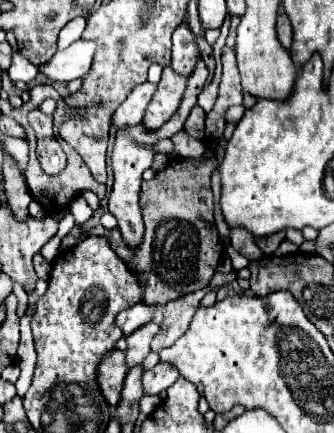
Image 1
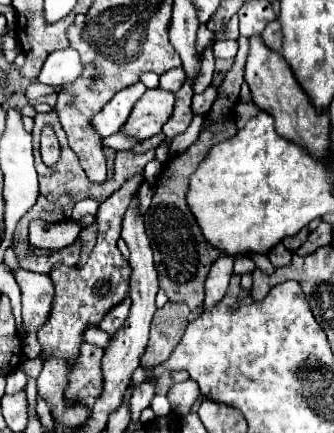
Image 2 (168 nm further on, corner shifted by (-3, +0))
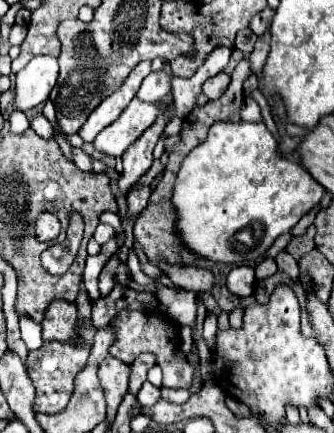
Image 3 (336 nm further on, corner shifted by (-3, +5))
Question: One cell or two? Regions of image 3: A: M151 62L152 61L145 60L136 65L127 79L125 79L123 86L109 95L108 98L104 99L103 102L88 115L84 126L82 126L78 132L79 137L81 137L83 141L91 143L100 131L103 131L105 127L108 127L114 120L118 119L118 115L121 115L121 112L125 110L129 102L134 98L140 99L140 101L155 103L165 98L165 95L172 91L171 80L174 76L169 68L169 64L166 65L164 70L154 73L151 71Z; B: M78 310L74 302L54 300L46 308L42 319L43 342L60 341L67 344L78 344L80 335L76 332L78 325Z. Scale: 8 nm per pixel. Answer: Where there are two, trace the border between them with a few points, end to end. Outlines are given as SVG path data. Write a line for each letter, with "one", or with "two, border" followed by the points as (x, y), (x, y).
A: two, border (152, 72), (140, 83), (135, 93), (136, 97)
B: one

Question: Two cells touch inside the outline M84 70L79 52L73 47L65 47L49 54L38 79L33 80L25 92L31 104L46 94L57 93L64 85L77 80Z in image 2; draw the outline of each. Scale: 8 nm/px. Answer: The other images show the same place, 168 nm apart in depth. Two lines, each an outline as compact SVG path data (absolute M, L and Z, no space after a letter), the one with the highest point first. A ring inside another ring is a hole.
M65 47L49 54L41 73L38 73L38 81L46 85L66 85L74 80L84 70L79 52L73 47Z
M33 80L32 83L30 83L29 87L27 88L25 92L25 97L28 99L27 101L31 104L34 104L38 102L38 100L42 97L45 96L46 94L51 94L51 93L57 93L62 90L64 86L63 85L46 85L42 84L42 82L39 82L38 80Z

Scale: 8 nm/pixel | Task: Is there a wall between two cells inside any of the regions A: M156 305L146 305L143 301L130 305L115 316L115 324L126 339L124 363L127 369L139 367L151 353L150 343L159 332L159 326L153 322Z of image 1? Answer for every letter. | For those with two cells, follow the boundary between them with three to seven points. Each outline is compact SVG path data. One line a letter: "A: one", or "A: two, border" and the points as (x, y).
A: two, border (151, 321), (148, 320), (140, 324), (125, 337)

